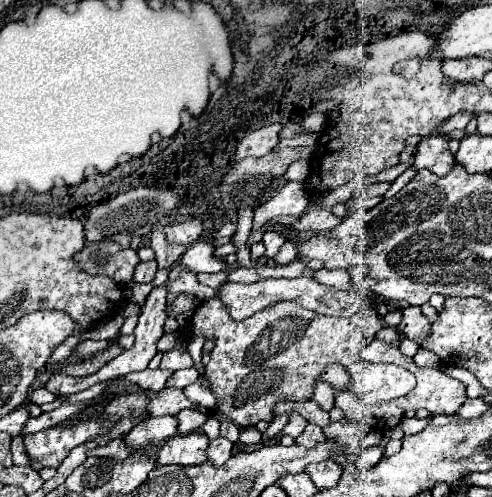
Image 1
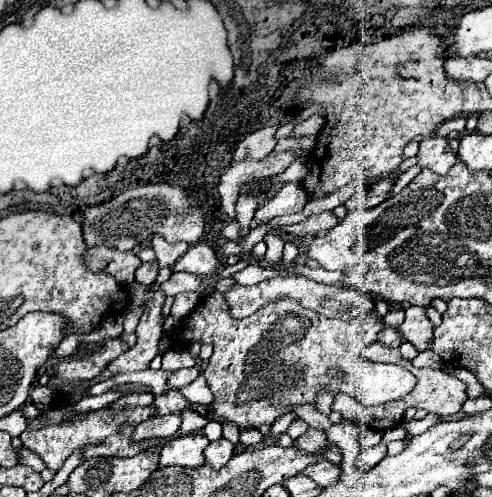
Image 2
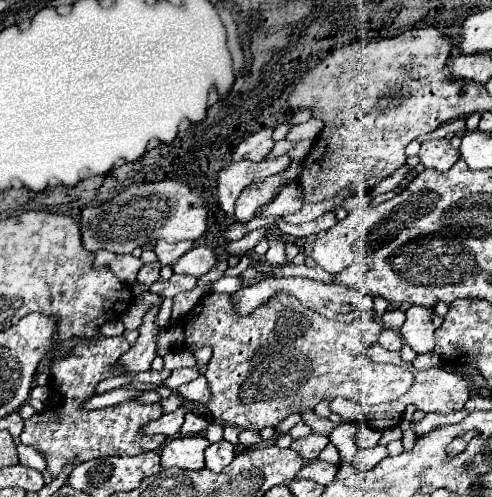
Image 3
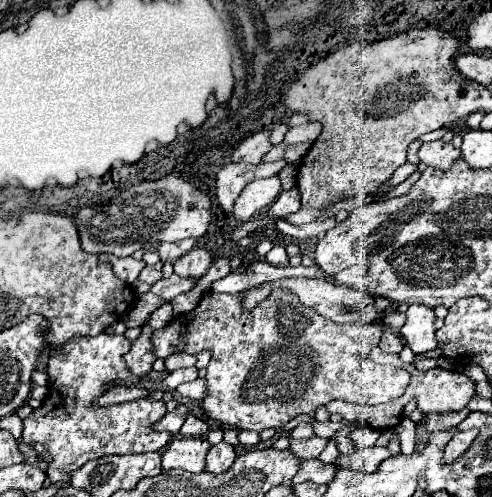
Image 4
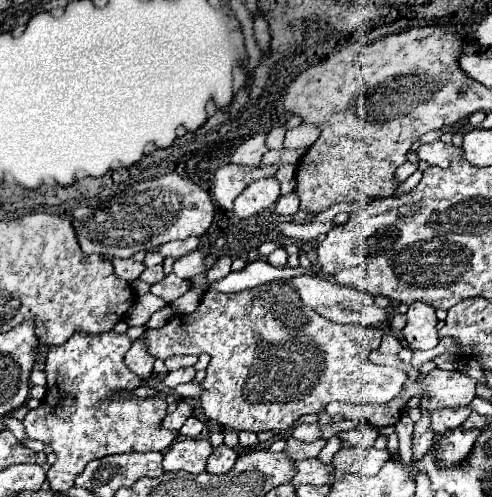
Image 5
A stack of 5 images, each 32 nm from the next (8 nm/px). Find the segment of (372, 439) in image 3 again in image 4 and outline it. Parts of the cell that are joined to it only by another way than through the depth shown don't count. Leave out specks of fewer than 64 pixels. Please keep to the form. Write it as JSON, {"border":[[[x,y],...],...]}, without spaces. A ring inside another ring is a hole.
{"border":[[[356,428],[352,434],[356,448],[372,448],[378,436],[380,436],[380,430],[374,430],[374,428]]]}

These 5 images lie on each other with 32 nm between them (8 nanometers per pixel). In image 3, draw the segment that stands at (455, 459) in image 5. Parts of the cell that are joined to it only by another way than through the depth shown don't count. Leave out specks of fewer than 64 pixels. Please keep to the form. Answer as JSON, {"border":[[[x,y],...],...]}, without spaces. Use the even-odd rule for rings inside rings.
{"border":[[[466,432],[466,434],[458,436],[458,438],[454,438],[454,440],[448,444],[448,454],[458,454],[458,452],[462,452],[462,450],[466,448],[466,444],[470,442],[472,434],[474,434],[474,432]]]}

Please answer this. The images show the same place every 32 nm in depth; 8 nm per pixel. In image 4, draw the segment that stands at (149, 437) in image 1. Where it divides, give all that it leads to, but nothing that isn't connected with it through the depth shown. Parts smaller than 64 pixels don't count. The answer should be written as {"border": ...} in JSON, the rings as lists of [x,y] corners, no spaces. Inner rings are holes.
{"border":[[[180,404],[174,412],[166,414],[164,418],[160,418],[156,424],[152,424],[152,430],[154,432],[168,432],[172,436],[176,436],[186,420],[186,414],[188,414],[188,408],[184,404]]]}

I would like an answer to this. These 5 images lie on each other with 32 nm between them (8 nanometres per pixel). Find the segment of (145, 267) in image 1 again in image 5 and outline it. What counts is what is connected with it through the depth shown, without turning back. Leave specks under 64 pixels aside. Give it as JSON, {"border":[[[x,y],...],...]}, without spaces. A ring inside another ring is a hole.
{"border":[[[156,264],[156,266],[150,266],[146,268],[142,274],[140,274],[140,280],[148,282],[148,284],[154,284],[154,282],[160,282],[164,278],[164,272],[162,272],[162,264]]]}

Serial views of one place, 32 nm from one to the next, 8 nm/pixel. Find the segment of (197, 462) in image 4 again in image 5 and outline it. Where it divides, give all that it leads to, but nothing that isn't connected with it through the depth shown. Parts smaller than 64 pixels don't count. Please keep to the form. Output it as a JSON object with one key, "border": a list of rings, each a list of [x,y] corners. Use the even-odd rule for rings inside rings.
{"border":[[[178,438],[164,452],[162,466],[164,466],[166,472],[184,470],[184,472],[200,474],[200,472],[204,472],[206,458],[210,456],[210,452],[212,452],[212,446],[210,446],[208,440],[200,440],[200,438]]]}

